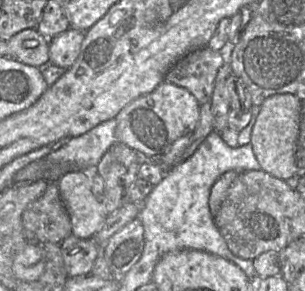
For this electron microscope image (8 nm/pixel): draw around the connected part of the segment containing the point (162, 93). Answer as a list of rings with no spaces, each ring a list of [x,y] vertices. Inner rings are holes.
[[[163,81],[152,92],[142,95],[126,105],[115,117],[116,140],[142,153],[168,172],[179,163],[190,143],[200,118],[200,104],[183,87]]]

